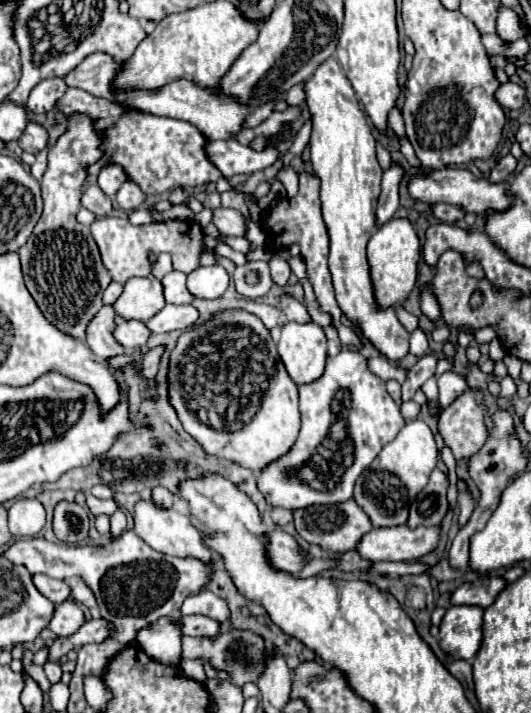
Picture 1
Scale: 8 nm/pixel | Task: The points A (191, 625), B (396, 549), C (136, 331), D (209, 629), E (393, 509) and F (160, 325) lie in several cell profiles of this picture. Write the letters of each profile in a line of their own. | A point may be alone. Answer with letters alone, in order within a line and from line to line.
A D
B
C
E
F

